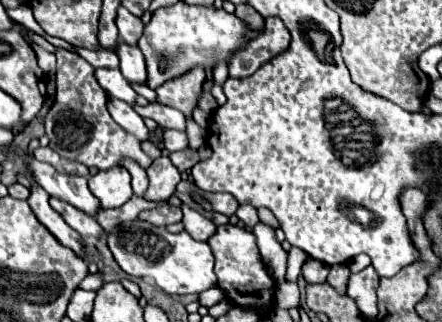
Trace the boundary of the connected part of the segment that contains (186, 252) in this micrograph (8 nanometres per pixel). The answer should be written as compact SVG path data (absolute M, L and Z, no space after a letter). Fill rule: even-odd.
M136 219L110 231L108 247L114 253L114 259L122 267L122 271L134 277L148 277L170 295L202 293L204 289L216 285L214 255L208 243L192 239L186 231L172 235L162 227ZM154 239L156 239L156 245L154 245Z

